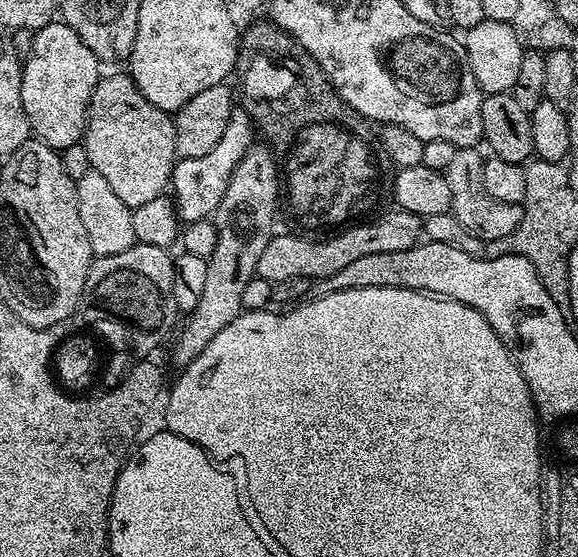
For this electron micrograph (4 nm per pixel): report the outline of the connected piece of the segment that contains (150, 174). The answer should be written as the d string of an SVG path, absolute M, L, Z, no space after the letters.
M125 72L103 76L92 91L90 109L86 113L84 144L90 167L104 175L112 192L129 209L134 210L167 192L176 160L173 116L148 103Z

